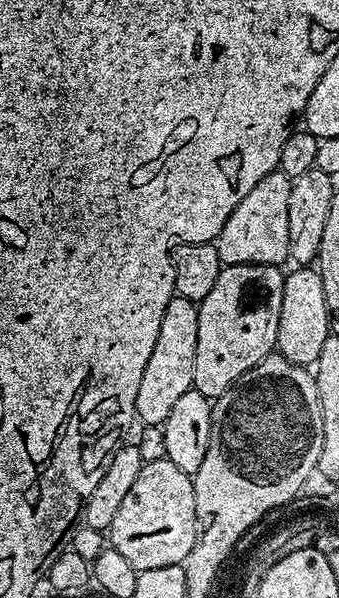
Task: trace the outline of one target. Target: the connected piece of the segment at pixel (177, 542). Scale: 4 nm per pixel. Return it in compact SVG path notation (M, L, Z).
M164 458L142 463L135 485L123 497L107 532L108 542L139 572L184 564L198 533L193 477Z

